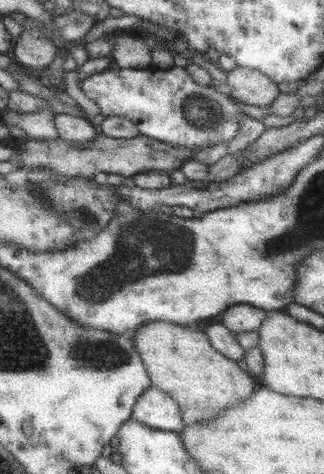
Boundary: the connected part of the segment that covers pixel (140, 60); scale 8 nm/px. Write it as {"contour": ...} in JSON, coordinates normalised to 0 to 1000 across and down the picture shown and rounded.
{"contour":[[[380,65],[373,76],[361,72],[355,80],[358,99],[349,116],[373,141],[460,146],[472,135],[472,103],[454,93],[454,84],[426,76],[392,76]]]}

